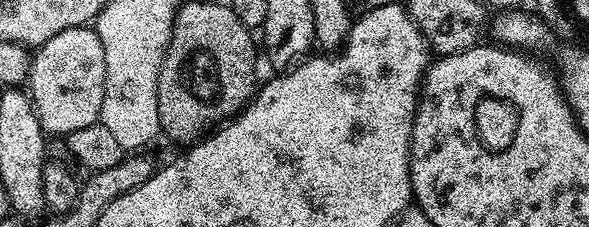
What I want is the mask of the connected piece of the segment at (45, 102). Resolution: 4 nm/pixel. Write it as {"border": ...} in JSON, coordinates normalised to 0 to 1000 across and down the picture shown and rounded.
{"border":[[[141,119],[102,137],[102,154],[81,172],[81,189],[63,203],[51,273],[48,423],[58,454],[58,485],[65,493],[73,573],[85,595],[90,586],[110,595],[122,577],[136,577],[136,559],[168,546],[170,471],[177,454],[178,361],[177,207],[158,123]]]}

